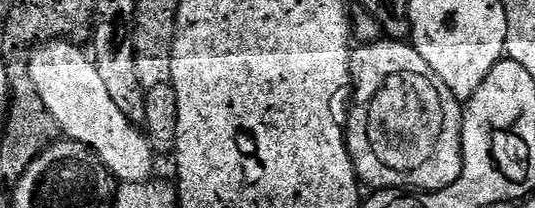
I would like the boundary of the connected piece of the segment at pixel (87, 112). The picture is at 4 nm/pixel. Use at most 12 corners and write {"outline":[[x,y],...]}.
{"outline":[[70,40],[30,51],[35,96],[120,183],[157,161]]}

